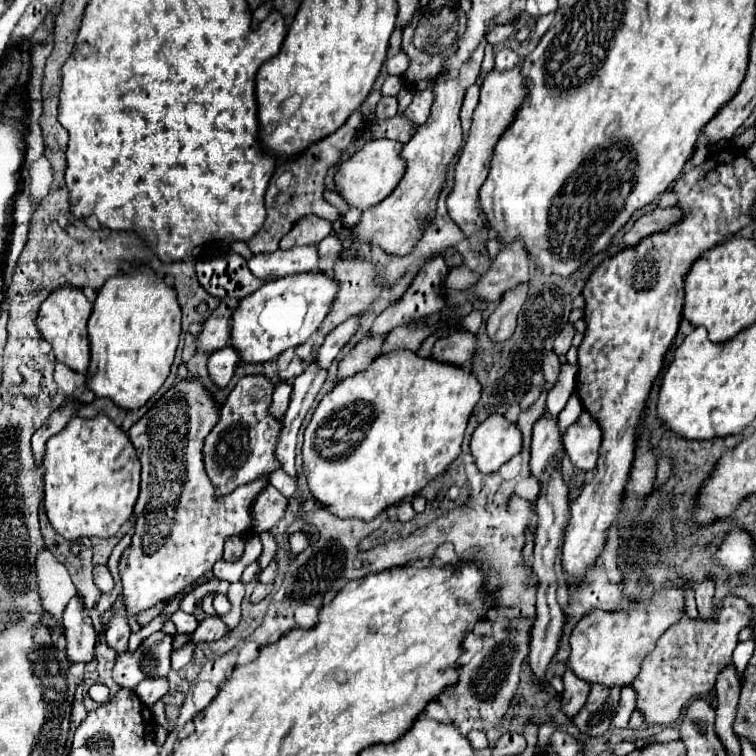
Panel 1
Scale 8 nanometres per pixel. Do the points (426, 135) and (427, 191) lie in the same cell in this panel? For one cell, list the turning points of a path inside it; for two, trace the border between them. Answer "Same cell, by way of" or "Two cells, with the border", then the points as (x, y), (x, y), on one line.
Same cell, by way of (434, 186)

